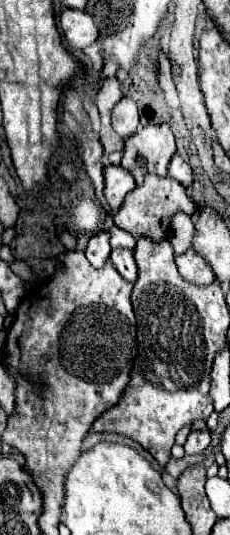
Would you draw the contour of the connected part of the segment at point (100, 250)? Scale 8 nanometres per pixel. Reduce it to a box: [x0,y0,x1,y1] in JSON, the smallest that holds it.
[86,231,110,269]

